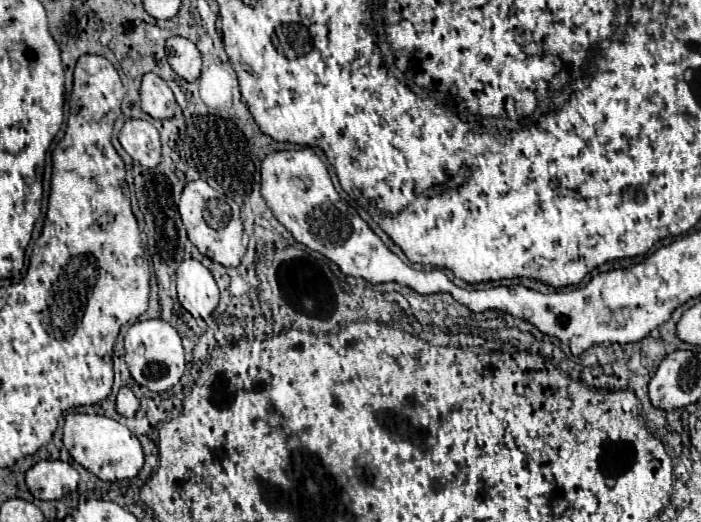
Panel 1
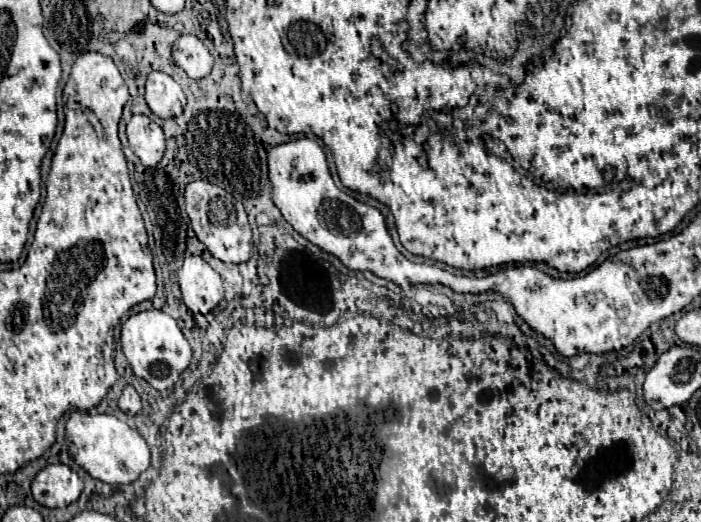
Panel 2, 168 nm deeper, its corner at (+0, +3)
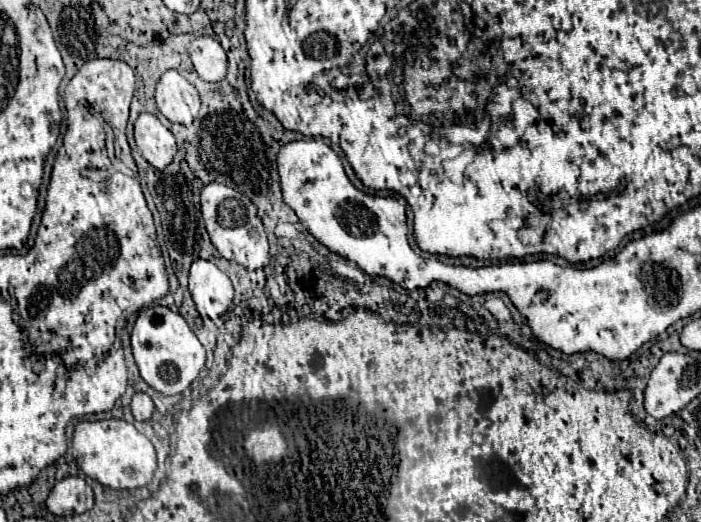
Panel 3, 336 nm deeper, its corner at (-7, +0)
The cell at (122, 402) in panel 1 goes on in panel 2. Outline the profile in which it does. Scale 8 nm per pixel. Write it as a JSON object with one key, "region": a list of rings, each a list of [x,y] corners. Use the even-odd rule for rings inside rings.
{"region":[[[132,385],[124,387],[124,391],[122,391],[122,395],[120,395],[118,405],[120,405],[120,411],[122,411],[122,413],[126,413],[126,415],[136,415],[136,413],[140,413],[140,409],[142,409],[140,395],[136,393],[136,389],[134,389]]]}

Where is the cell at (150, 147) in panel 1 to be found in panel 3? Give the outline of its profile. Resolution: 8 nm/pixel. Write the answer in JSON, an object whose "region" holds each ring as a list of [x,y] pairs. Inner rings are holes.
{"region":[[[147,112],[139,114],[135,120],[135,144],[141,156],[159,170],[167,168],[177,152],[175,136],[159,122],[157,116]]]}

